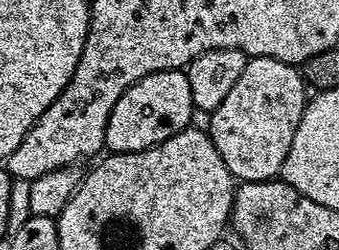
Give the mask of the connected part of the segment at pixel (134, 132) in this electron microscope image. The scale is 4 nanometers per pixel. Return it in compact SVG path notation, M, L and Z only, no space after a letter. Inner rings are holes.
M184 70L151 73L131 85L115 101L111 117L105 126L105 147L113 153L142 151L167 141L175 133L194 122L195 108L191 101L191 85Z

